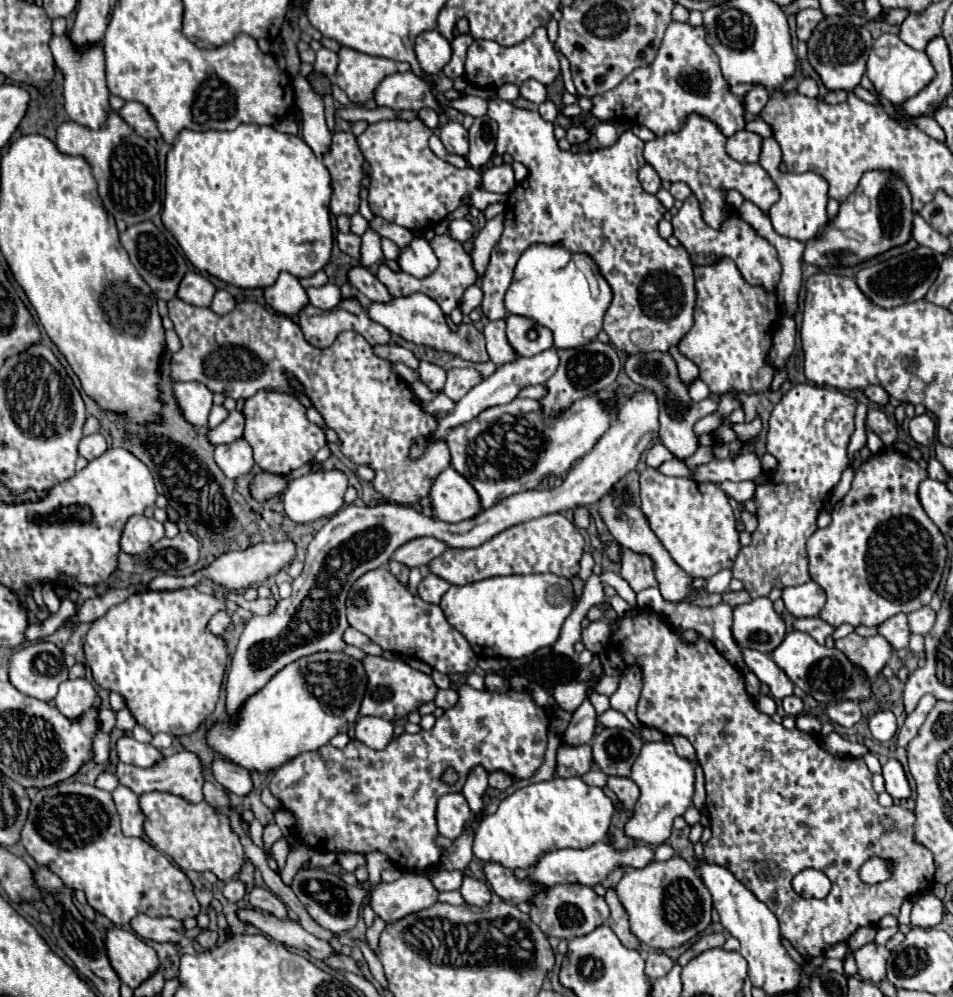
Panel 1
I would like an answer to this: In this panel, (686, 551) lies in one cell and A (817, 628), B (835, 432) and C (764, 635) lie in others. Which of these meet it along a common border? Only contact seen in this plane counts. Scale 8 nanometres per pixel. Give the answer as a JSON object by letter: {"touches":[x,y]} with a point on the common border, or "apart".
{"A":"apart","B":{"touches":[734,558]},"C":"apart"}

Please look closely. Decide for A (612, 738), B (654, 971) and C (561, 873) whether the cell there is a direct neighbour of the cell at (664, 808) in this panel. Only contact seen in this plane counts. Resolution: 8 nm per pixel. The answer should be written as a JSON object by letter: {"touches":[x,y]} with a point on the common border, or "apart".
{"A":{"touches":[635,759]},"B":"apart","C":{"touches":[646,844]}}

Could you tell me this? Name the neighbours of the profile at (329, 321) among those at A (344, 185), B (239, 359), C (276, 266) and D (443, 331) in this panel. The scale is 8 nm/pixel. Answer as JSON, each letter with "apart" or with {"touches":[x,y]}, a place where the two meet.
{"A":"apart","B":{"touches":[335,337]},"C":"apart","D":{"touches":[375,321]}}

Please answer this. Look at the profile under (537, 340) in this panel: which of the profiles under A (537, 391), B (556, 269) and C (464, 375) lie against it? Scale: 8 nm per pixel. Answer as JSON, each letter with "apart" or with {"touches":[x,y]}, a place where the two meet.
{"A":"apart","B":{"touches":[537,324]},"C":"apart"}

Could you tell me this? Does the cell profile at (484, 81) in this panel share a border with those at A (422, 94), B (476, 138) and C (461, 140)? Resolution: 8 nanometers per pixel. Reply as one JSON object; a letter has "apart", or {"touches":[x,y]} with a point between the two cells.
{"A":"apart","B":"apart","C":"apart"}

